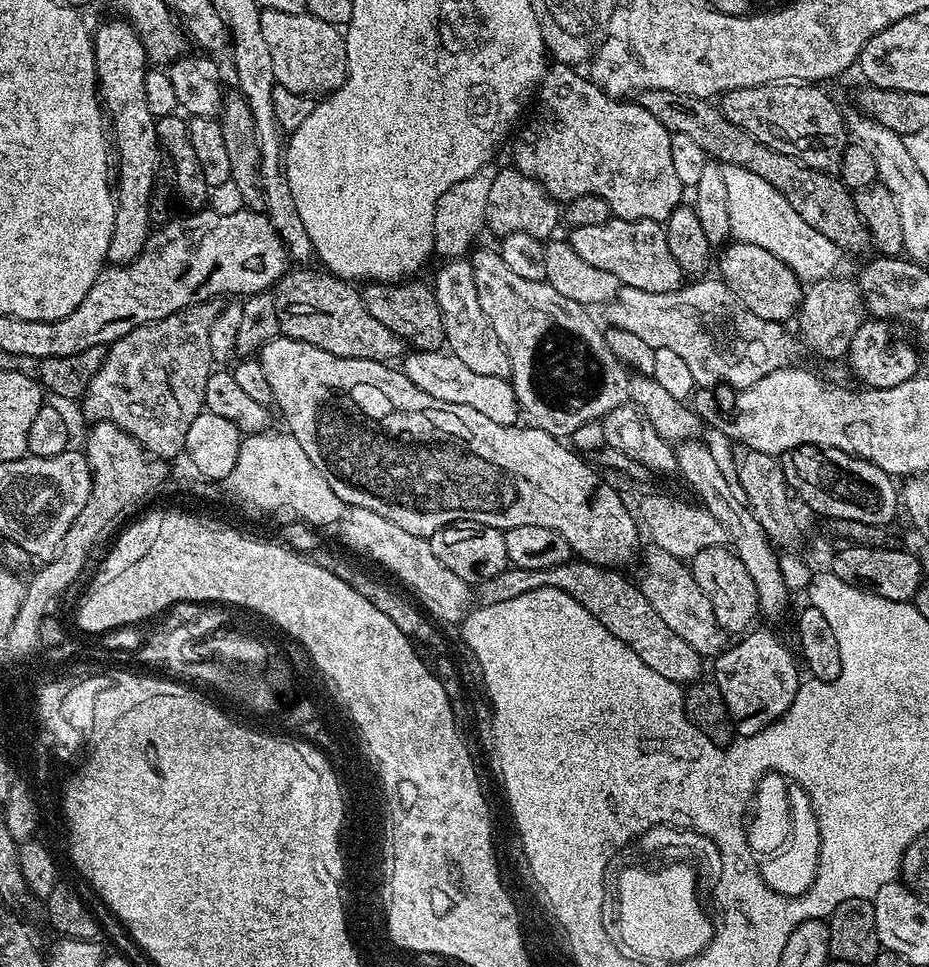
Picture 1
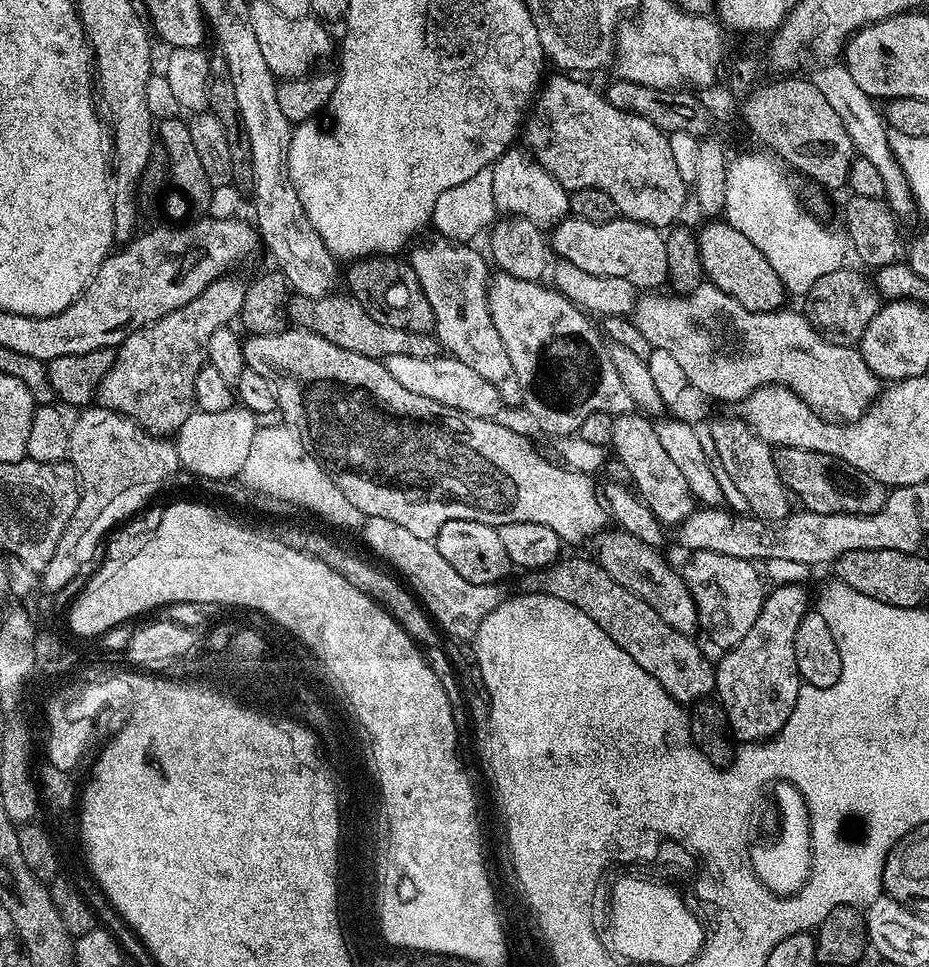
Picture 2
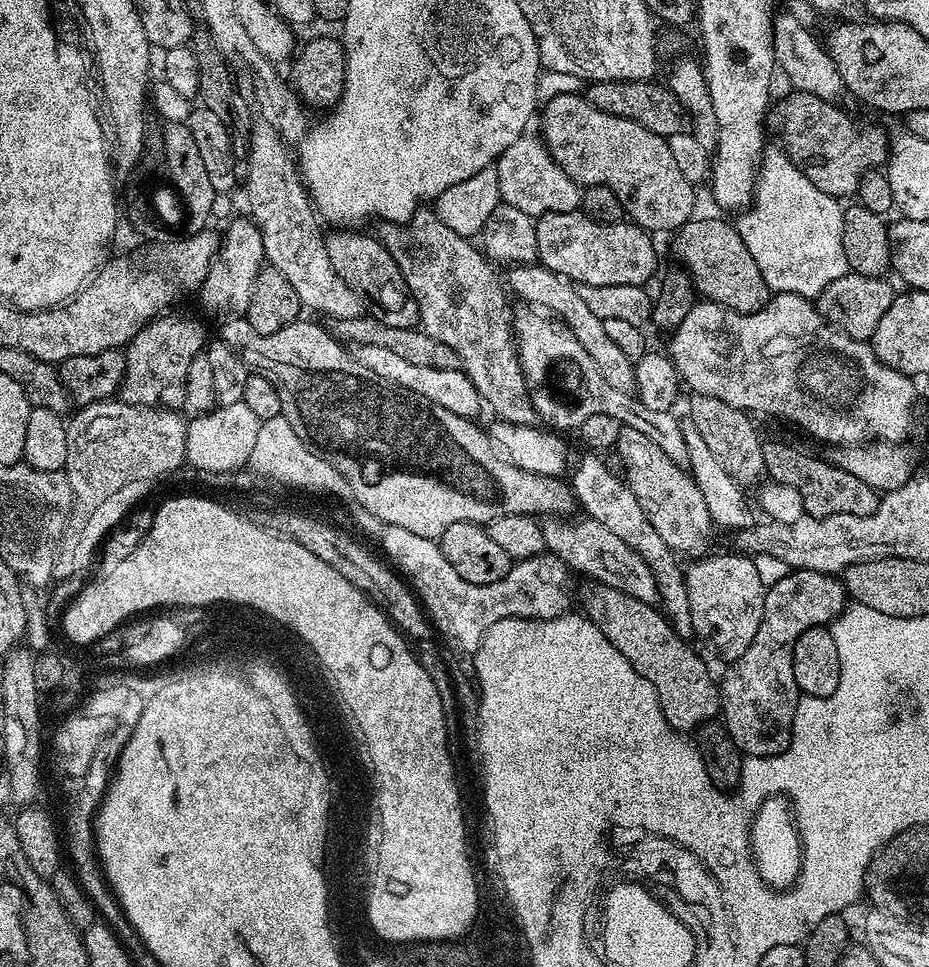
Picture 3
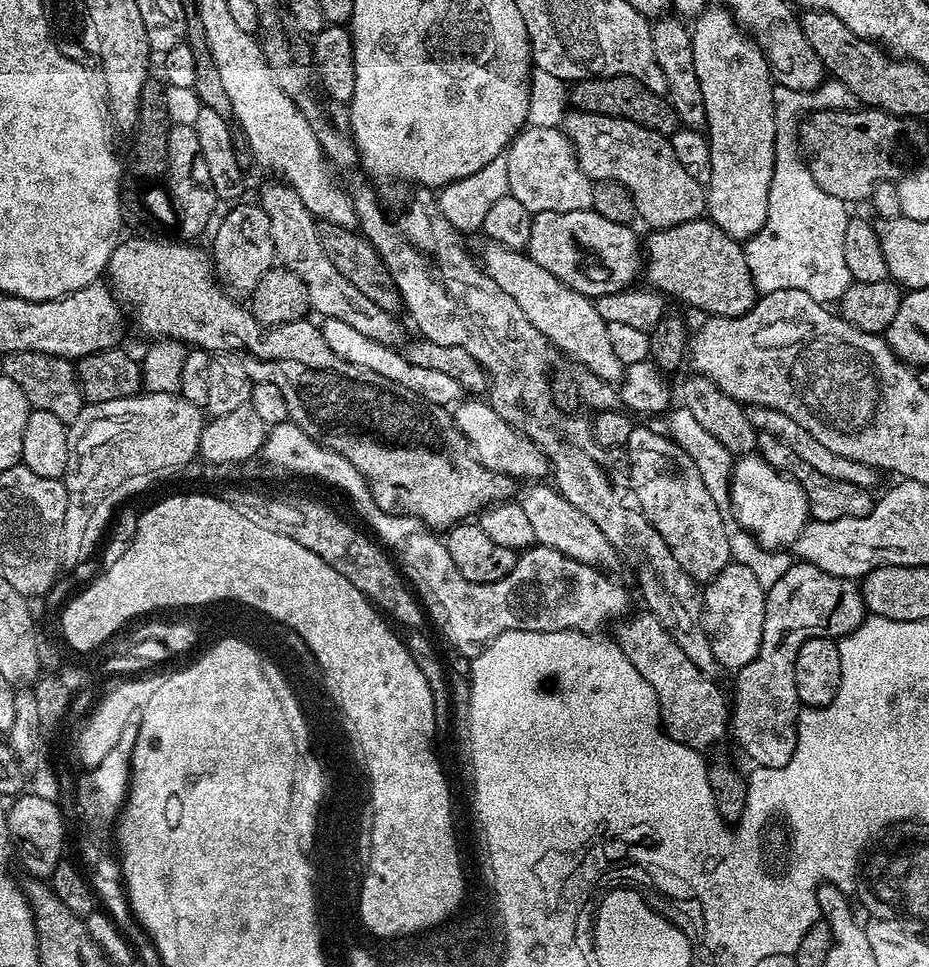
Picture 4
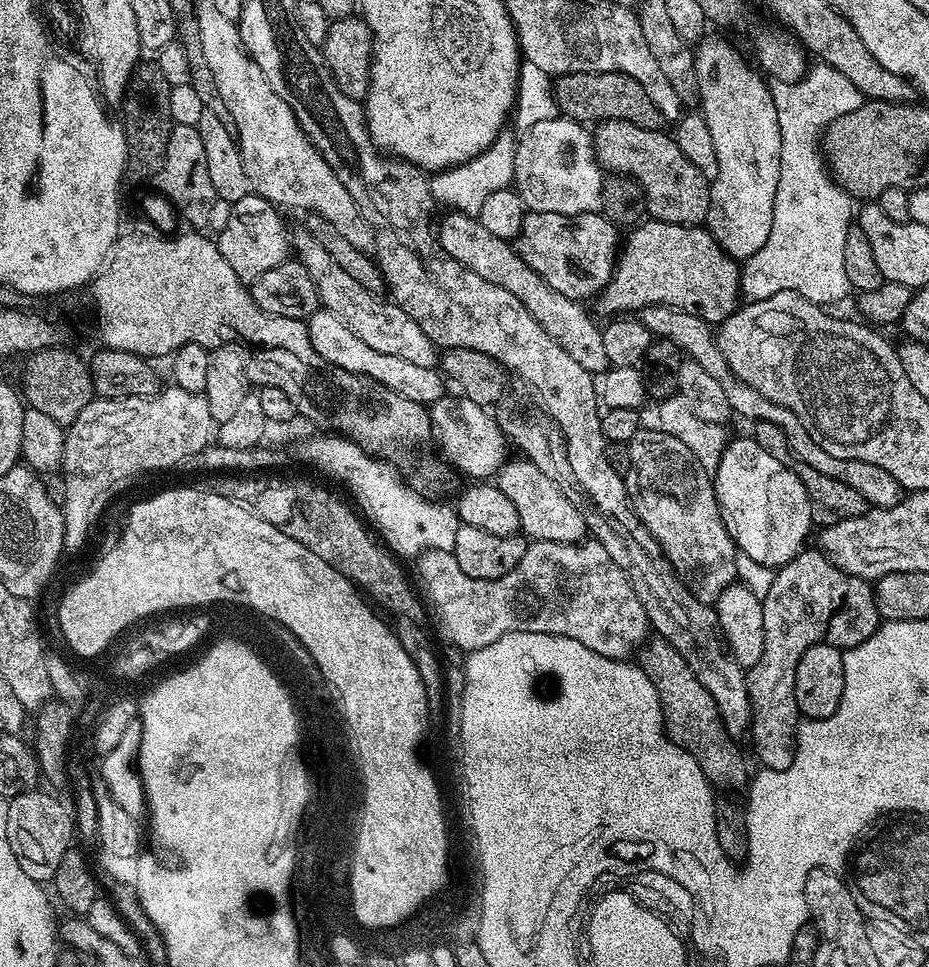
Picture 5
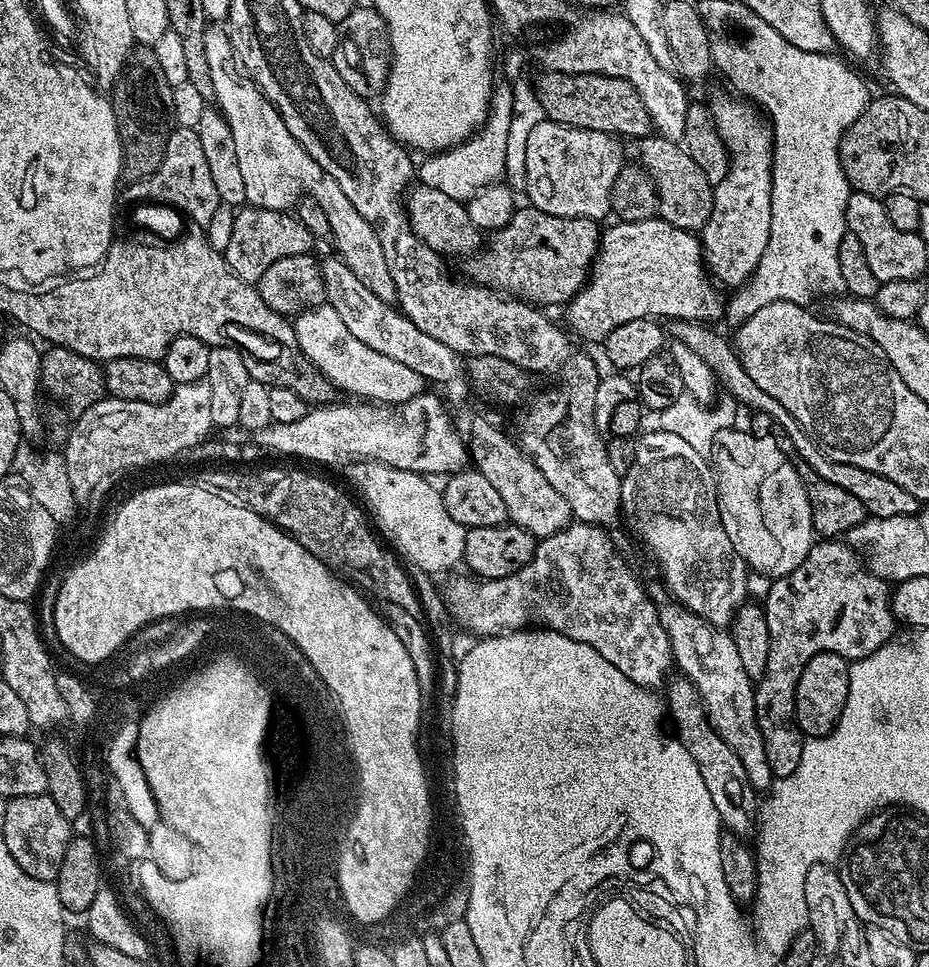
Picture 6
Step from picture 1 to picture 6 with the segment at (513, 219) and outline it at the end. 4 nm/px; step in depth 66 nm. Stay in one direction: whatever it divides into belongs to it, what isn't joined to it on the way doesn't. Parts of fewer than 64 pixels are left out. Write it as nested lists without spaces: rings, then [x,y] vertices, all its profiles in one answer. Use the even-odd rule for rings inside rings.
[[[547,118],[540,120],[538,126],[530,130],[530,138],[526,138],[526,178],[523,191],[528,192],[527,203],[546,214],[562,218],[603,221],[603,216],[607,217],[612,210],[610,190],[614,186],[614,178],[618,178],[618,170],[626,163],[620,144],[617,137],[607,132],[570,128],[567,124],[556,124]]]

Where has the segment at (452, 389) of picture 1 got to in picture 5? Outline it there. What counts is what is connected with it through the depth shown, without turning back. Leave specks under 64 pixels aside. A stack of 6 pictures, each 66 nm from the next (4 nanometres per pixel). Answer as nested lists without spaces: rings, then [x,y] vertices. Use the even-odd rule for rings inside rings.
[[[317,310],[313,316],[308,317],[306,323],[308,337],[314,350],[318,350],[318,354],[322,354],[326,362],[342,370],[370,378],[394,390],[402,398],[410,398],[425,406],[431,406],[435,400],[445,395],[446,380],[436,368],[414,366],[414,362],[406,362],[406,358],[393,358],[391,354],[382,354],[378,350],[373,350],[372,347],[366,346],[366,342],[362,342],[362,338],[358,338],[358,334],[354,334],[354,330],[347,328],[334,314]]]

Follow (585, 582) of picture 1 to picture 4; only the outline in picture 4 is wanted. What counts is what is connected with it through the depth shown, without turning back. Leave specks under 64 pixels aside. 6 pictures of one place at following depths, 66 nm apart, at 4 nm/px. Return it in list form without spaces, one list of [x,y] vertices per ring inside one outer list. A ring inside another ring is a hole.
[[[641,612],[636,618],[627,617],[617,625],[615,643],[619,644],[622,654],[630,658],[630,666],[650,682],[650,690],[654,690],[660,703],[660,723],[664,725],[664,733],[682,746],[707,753],[707,748],[714,747],[730,732],[726,692],[712,681],[709,673],[698,670],[698,666],[690,662],[689,656],[651,612]]]

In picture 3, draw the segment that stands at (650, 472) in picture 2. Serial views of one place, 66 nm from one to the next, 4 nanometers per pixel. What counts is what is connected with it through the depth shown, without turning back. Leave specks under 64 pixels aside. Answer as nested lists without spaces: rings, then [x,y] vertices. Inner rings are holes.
[[[621,427],[614,452],[615,455],[618,454],[624,459],[625,473],[623,472],[623,475],[626,477],[626,483],[635,491],[654,530],[658,530],[658,534],[662,534],[662,542],[666,542],[666,546],[670,546],[672,551],[681,557],[703,557],[709,551],[708,539],[712,536],[714,525],[710,518],[710,510],[706,510],[706,498],[702,498],[702,490],[698,490],[691,471],[687,467],[675,464],[670,458],[666,458],[666,454],[662,454],[662,449],[654,446],[654,442],[650,442],[650,438],[646,438],[646,434],[641,434],[639,430],[633,428]]]

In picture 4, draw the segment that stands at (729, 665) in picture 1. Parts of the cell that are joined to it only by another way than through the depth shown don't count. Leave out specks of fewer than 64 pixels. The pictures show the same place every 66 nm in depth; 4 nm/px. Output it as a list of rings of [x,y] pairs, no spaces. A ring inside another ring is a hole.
[[[793,562],[790,570],[786,570],[786,574],[782,574],[774,586],[766,589],[762,646],[758,646],[754,662],[746,662],[746,666],[735,673],[736,689],[730,692],[730,736],[736,739],[737,746],[753,760],[753,765],[781,768],[790,762],[790,758],[794,758],[796,717],[802,707],[794,686],[794,662],[798,658],[798,650],[802,650],[802,642],[815,636],[849,636],[863,622],[865,615],[864,599],[855,579],[826,574],[826,570],[818,570],[818,566],[813,564]]]

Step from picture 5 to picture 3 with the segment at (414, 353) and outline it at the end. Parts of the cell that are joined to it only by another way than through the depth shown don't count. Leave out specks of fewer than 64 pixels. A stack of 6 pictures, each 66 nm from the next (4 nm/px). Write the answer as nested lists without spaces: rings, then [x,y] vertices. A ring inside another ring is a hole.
[[[270,122],[256,124],[252,128],[252,141],[248,144],[248,181],[244,188],[248,191],[248,208],[251,219],[255,220],[260,228],[262,242],[264,246],[264,259],[290,286],[294,286],[294,294],[298,294],[301,305],[312,312],[321,312],[324,316],[334,316],[335,321],[353,320],[359,316],[364,316],[366,309],[363,302],[338,278],[334,266],[330,266],[330,257],[326,255],[324,245],[325,233],[320,232],[322,227],[318,219],[318,213],[312,206],[312,201],[308,199],[308,189],[304,187],[304,182],[300,178],[299,167],[294,163],[294,156],[288,153],[289,145],[276,131],[275,126]]]

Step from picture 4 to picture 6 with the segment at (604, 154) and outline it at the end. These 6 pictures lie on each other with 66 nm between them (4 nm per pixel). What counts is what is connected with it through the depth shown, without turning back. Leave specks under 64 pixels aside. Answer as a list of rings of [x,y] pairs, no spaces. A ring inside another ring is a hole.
[[[659,134],[639,137],[635,144],[635,163],[647,170],[660,199],[659,219],[693,234],[703,230],[712,213],[714,185],[706,178],[706,174],[702,174],[700,167],[694,163],[694,158],[690,158],[690,154],[677,141],[667,140]]]

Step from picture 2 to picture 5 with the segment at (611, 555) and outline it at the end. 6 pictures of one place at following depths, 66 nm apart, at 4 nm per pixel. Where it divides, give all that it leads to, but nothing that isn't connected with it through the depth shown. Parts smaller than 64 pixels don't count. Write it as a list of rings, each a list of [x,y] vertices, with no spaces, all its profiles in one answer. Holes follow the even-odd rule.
[[[509,458],[505,460],[500,471],[494,477],[497,488],[510,498],[510,503],[518,509],[518,522],[520,532],[532,540],[545,540],[546,542],[562,542],[563,544],[579,544],[589,535],[588,523],[582,518],[578,506],[538,470],[528,460],[523,458]]]

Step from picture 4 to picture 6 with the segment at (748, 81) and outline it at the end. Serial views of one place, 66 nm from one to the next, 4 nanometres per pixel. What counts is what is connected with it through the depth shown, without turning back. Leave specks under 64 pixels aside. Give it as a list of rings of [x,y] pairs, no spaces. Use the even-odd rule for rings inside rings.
[[[723,91],[714,93],[707,105],[728,151],[728,173],[712,189],[712,213],[702,230],[702,247],[704,263],[713,281],[735,290],[752,277],[770,238],[772,129],[757,105],[731,91]]]

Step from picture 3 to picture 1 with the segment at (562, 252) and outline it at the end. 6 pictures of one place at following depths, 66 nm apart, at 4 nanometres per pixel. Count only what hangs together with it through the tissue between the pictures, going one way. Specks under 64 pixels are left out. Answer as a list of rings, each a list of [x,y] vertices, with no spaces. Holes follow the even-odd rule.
[[[613,218],[602,226],[578,226],[571,229],[570,242],[583,261],[614,274],[625,288],[646,290],[650,294],[670,294],[686,283],[682,266],[678,266],[674,254],[670,254],[670,242],[666,242],[664,224],[659,220]]]

